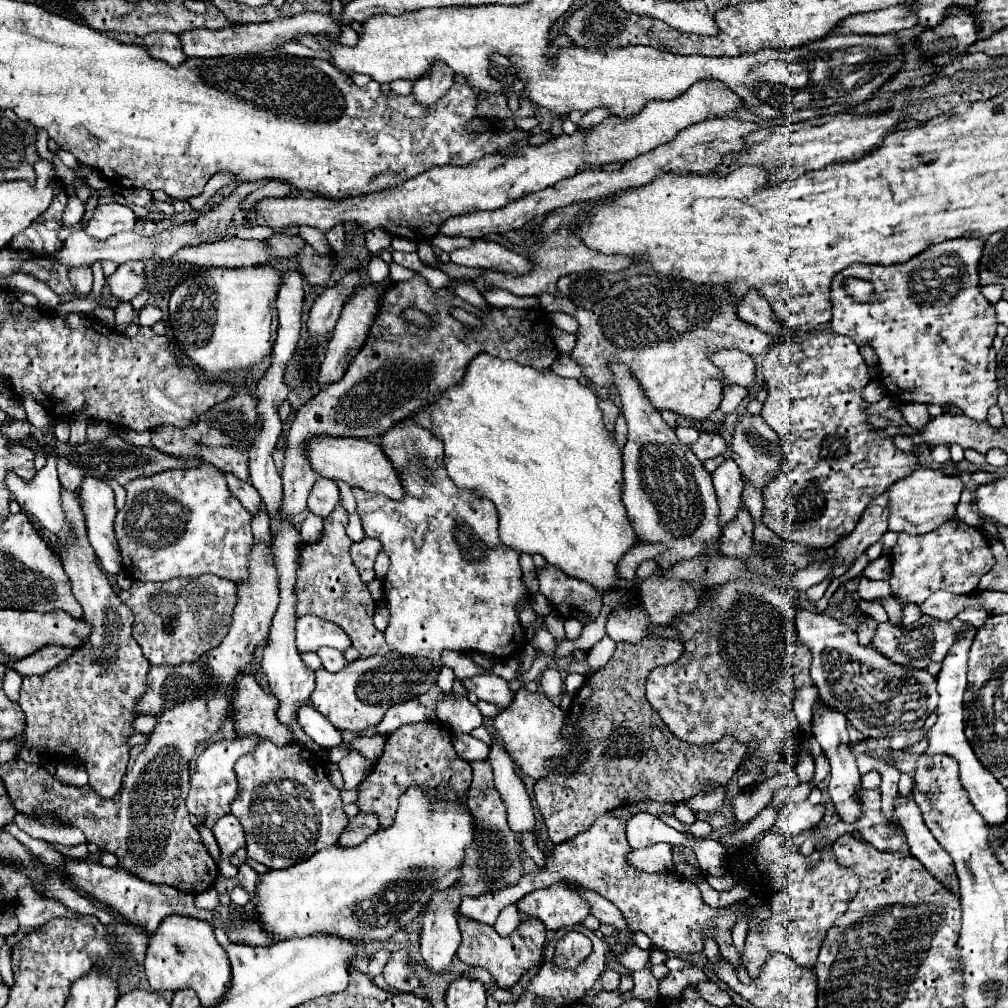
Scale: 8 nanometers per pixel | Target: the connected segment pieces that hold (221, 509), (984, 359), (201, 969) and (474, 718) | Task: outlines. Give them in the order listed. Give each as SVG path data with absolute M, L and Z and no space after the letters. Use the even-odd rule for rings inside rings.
M208 462L190 470L166 470L150 478L130 480L126 486L126 506L116 514L116 540L122 554L124 572L132 580L166 582L172 578L198 578L216 574L232 582L248 582L248 554L252 550L252 516L232 496L224 480L224 472Z
M946 240L930 250L914 256L904 264L868 266L852 264L832 282L832 330L852 338L856 344L872 346L878 354L880 382L890 398L898 404L922 402L938 406L958 406L972 420L986 420L986 412L996 404L996 352L992 340L996 336L994 306L980 294L978 262L984 248L982 240ZM846 278L860 278L874 284L874 294L866 302L854 302L844 290Z
M166 916L160 928L150 936L144 970L152 990L192 988L204 1006L214 1006L230 986L230 962L224 948L216 942L208 922L184 916Z
M454 692L442 694L434 710L438 720L454 734L468 734L474 728L482 726L480 710L466 696L456 696Z

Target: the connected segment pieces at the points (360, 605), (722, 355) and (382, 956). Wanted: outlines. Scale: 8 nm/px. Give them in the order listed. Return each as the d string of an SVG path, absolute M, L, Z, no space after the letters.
M338 502L334 512L328 518L324 518L324 532L322 532L320 542L306 544L302 548L298 556L296 616L314 614L322 620L334 622L350 636L352 644L364 658L386 654L384 634L376 630L372 622L376 602L372 600L366 584L360 580L360 574L356 572L356 566L352 564L352 558L350 558L352 540L346 536L346 524L348 524L348 512L344 510L342 502Z
M722 350L712 354L712 362L722 370L726 384L738 384L744 388L756 386L756 364L746 352Z
M378 950L378 952L374 952L374 956L370 958L370 976L382 974L388 958L390 958L390 950Z

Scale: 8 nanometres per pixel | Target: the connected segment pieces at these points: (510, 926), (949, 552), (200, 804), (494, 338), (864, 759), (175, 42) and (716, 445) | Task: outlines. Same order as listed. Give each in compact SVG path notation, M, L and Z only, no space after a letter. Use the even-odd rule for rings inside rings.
M506 906L506 908L500 912L500 916L498 916L496 924L494 924L494 930L496 930L500 936L508 936L508 934L512 934L518 926L520 926L518 908L516 908L516 906Z
M948 520L938 530L922 536L898 534L898 544L892 548L892 572L888 579L894 597L898 602L914 602L920 606L936 590L946 590L952 594L972 594L978 588L980 578L994 566L994 556L986 536L962 520Z
M258 736L218 740L198 756L194 774L190 776L190 794L188 794L188 800L186 800L186 808L188 808L190 814L194 814L198 818L200 824L212 828L218 818L222 818L224 814L230 812L230 804L238 794L234 764L240 756L252 752L256 746L258 746Z
M414 276L406 282L396 282L382 298L380 314L376 316L368 340L360 354L354 358L342 380L328 384L314 398L310 398L290 424L288 450L284 458L282 484L282 516L288 520L292 514L306 510L306 498L314 482L320 478L310 468L304 454L304 440L316 434L368 438L384 434L392 424L416 414L420 408L436 402L440 394L462 382L468 364L480 352L502 360L516 360L536 370L548 370L560 356L550 336L552 322L544 308L518 310L518 308L486 308L478 310L464 302L448 288L432 290L424 276ZM460 306L472 314L482 314L482 330L464 330L464 326L450 316L450 308ZM404 308L420 308L436 320L432 328L408 328L400 320Z
M860 754L858 756L858 768L860 768L860 774L864 774L864 772L870 772L870 770L878 770L878 772L882 772L884 768L888 768L884 762L880 762L880 760L874 760L872 756L868 756L868 754Z
M154 32L154 34L148 34L144 38L144 44L148 48L148 52L158 58L158 60L164 60L168 62L170 66L180 66L186 56L182 52L182 46L180 46L180 38L176 34L168 34L168 32Z
M700 432L700 438L690 446L692 452L702 460L706 462L708 458L714 458L714 456L720 456L724 454L726 450L726 442L720 434L716 432Z

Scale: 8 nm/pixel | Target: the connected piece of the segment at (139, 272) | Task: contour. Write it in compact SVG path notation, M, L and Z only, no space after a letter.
M140 260L120 264L118 270L106 278L106 284L112 292L112 296L120 300L132 300L138 292L142 292L146 278L144 278L144 264Z

